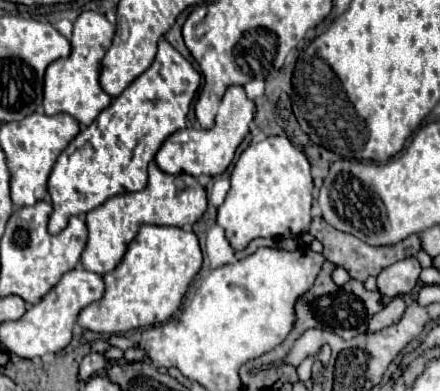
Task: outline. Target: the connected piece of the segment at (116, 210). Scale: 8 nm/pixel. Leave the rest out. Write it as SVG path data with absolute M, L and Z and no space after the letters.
M155 161L149 163L149 183L143 191L123 193L107 199L103 205L87 213L89 239L83 249L81 263L97 275L111 273L123 259L127 245L135 239L141 225L171 225L185 227L197 223L207 211L207 193L191 175L163 173Z

